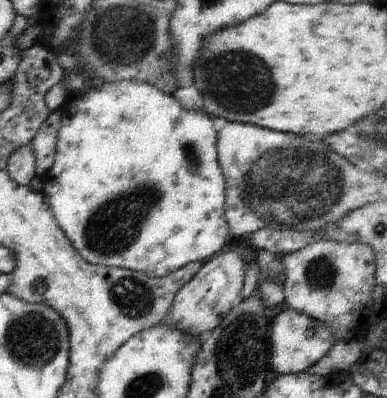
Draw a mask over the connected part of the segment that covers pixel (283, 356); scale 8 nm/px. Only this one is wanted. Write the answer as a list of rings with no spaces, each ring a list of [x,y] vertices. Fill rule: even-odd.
[[[290,307],[273,318],[268,337],[271,345],[270,365],[280,374],[293,374],[307,370],[323,355],[326,355],[329,347],[340,339],[335,332],[328,329],[325,323]]]

